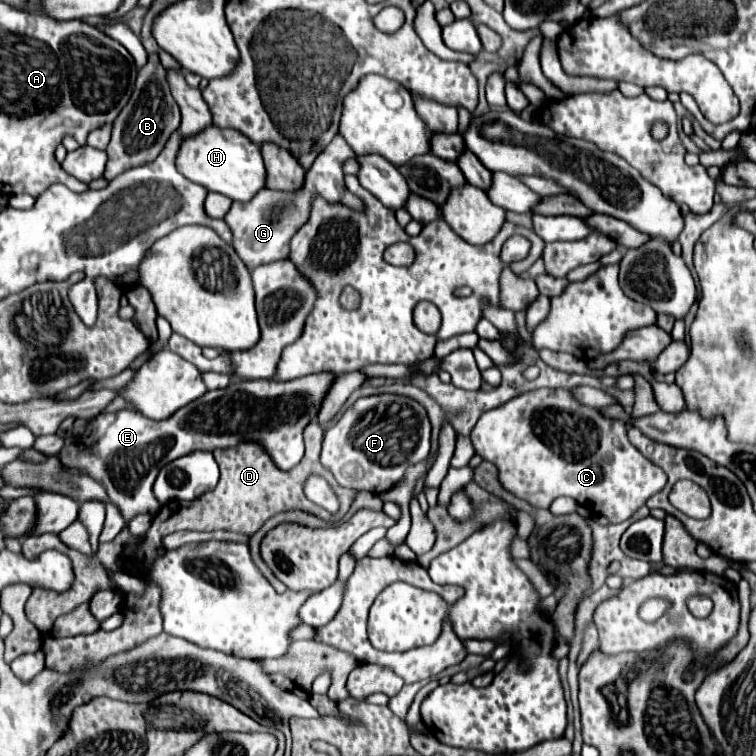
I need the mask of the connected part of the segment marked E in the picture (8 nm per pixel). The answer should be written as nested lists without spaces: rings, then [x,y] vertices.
[[[323,371],[285,383],[267,379],[233,379],[229,387],[207,391],[201,399],[183,407],[181,411],[177,411],[177,415],[173,415],[173,419],[167,419],[165,423],[153,423],[139,411],[117,411],[99,415],[87,425],[87,431],[83,435],[67,439],[57,457],[61,463],[65,463],[65,467],[85,469],[93,479],[101,481],[107,489],[109,499],[113,499],[121,507],[125,521],[129,521],[137,513],[155,515],[161,509],[161,503],[153,495],[153,481],[159,469],[169,461],[189,455],[189,451],[215,451],[253,441],[265,449],[265,453],[279,469],[289,471],[303,459],[303,431],[313,419],[317,419],[319,409],[319,423],[329,425],[341,411],[345,401],[351,397],[351,393],[363,387],[365,381],[369,381],[369,377],[363,375],[363,371],[341,373],[339,377],[337,373]]]

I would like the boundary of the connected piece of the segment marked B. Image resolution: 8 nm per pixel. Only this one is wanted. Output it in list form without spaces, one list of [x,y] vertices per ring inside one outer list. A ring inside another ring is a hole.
[[[149,53],[147,63],[139,69],[129,103],[123,107],[121,115],[113,121],[111,143],[107,147],[109,161],[107,161],[107,169],[103,177],[115,179],[117,175],[125,173],[131,167],[151,163],[165,147],[169,135],[179,129],[179,123],[181,123],[181,113],[179,113],[177,101],[173,99],[169,91],[167,69],[161,65],[159,53]]]

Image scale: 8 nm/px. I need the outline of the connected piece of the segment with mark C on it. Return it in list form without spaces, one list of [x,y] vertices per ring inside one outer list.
[[[533,389],[513,397],[511,401],[481,415],[471,431],[471,441],[477,455],[495,463],[501,485],[535,507],[549,507],[553,499],[565,495],[573,497],[579,505],[589,507],[593,513],[605,515],[611,523],[621,523],[667,483],[667,475],[645,459],[635,445],[631,445],[625,421],[605,417],[595,407],[583,405],[569,389]]]

